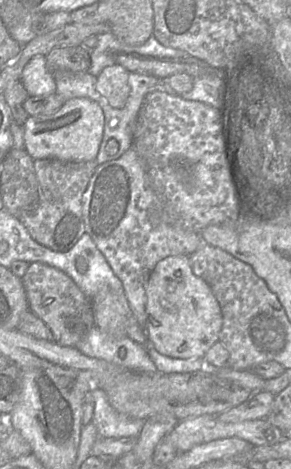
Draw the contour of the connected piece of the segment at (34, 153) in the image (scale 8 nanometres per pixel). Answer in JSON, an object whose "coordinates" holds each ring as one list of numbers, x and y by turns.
{"coordinates":[[72,98,50,115,28,116,22,128,25,150,33,160,92,161,97,157,103,137,104,113,91,99]]}

